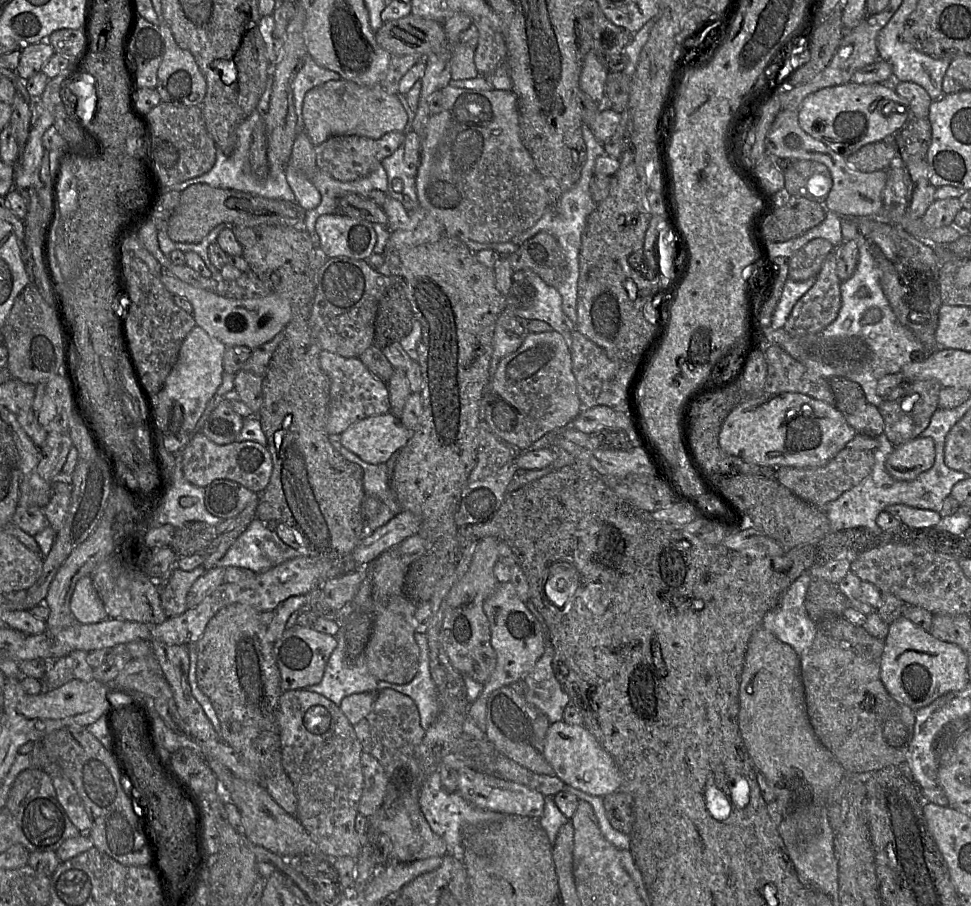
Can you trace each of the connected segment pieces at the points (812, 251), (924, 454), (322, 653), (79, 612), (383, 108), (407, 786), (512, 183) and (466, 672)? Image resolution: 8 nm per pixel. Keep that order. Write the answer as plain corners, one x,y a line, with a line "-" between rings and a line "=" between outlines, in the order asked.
814,238
797,250
788,261
788,278
804,281
816,277
834,246
826,239
=
918,436
893,448
885,462
895,479
908,481
931,468
935,461
935,444
931,437
=
296,623
292,628
285,629
282,636
274,643
275,660
280,671
282,690
298,690
318,684
336,646
335,636
317,631
312,627
303,627
=
90,575
77,581
70,599
70,609
77,621
84,624
96,623
107,617
=
328,81
305,94
303,131
314,146
333,136
363,136
379,139
389,132
404,132
408,116
397,95
388,94
380,86
363,86
352,81
=
389,688
381,689
370,712
353,725
363,751
373,755
383,766
387,788
381,806
368,818
368,824
388,835
392,842
389,862
412,862
447,854
445,841
430,827
420,807
420,792
425,781
419,748
425,736
414,701
=
446,86
441,90
444,97
444,110
439,114
429,117
422,138
420,166
416,174
416,194
419,206
428,211
440,221
444,227
444,235
450,237
465,236
468,239
480,243
505,243
515,236
534,226
543,216
550,205
548,193
541,175
539,174
532,156
523,145
520,136
518,99
513,91
502,90
469,90
=
485,537
474,546
470,566
465,575
450,589
444,610
440,641
452,667
463,677
484,684
496,666
496,654
490,642
490,629
483,610
484,601
498,586
494,565
498,561
499,540

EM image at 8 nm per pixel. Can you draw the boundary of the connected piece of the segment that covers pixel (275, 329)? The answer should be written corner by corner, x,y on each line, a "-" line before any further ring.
163,269
161,281
173,295
186,298
193,307
192,316
197,326
220,340
225,346
243,345
255,349
282,332
292,317
290,301
281,294
252,299
229,299
215,292
196,288

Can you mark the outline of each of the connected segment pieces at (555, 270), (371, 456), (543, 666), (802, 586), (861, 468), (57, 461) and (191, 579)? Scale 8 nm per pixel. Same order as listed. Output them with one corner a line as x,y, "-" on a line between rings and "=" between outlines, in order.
547,232
537,233
506,257
513,271
531,269
554,288
568,275
563,251
556,238
=
391,412
370,416
350,425
341,435
341,444
363,461
371,464
386,463
395,451
408,442
411,432
=
541,622
544,652
534,668
522,679
526,685
525,700
541,711
550,724
563,721
564,709
571,704
552,669
554,648
546,622
=
801,574
783,593
778,605
767,612
762,620
762,627
774,634
781,642
790,645
799,657
809,650
816,634
816,623
809,618
804,605
810,583
810,575
=
844,448
829,462
820,467
777,467
775,471
775,479
805,502
814,506
823,506
826,503
837,499
841,494
859,484
869,475
873,465
873,451
=
50,432
40,447
41,460
37,466
37,473
47,482
59,482
57,476
61,474
67,455
73,446
69,432
=
203,566
190,571
174,568
166,585
160,590
160,602
168,617
177,616
187,610
186,596
192,584
205,573

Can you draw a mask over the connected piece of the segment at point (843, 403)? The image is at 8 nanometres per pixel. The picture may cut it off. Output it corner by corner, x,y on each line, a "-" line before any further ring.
833,376
827,380
834,395
834,406
842,414
856,413
868,403
858,383
840,376

